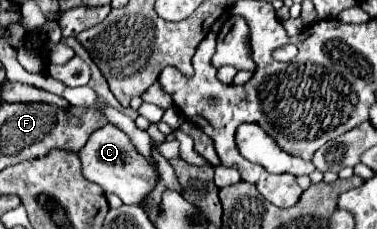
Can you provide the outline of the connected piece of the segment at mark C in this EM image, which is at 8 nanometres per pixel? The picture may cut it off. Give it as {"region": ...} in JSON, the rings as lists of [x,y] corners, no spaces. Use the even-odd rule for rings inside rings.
{"region":[[[110,123],[100,127],[98,131],[94,131],[90,135],[88,143],[82,147],[82,151],[78,151],[78,157],[80,157],[80,163],[82,163],[84,177],[92,183],[98,183],[104,189],[106,195],[108,193],[118,195],[126,205],[140,203],[144,199],[144,195],[148,195],[156,185],[154,169],[136,151],[130,137]]]}

